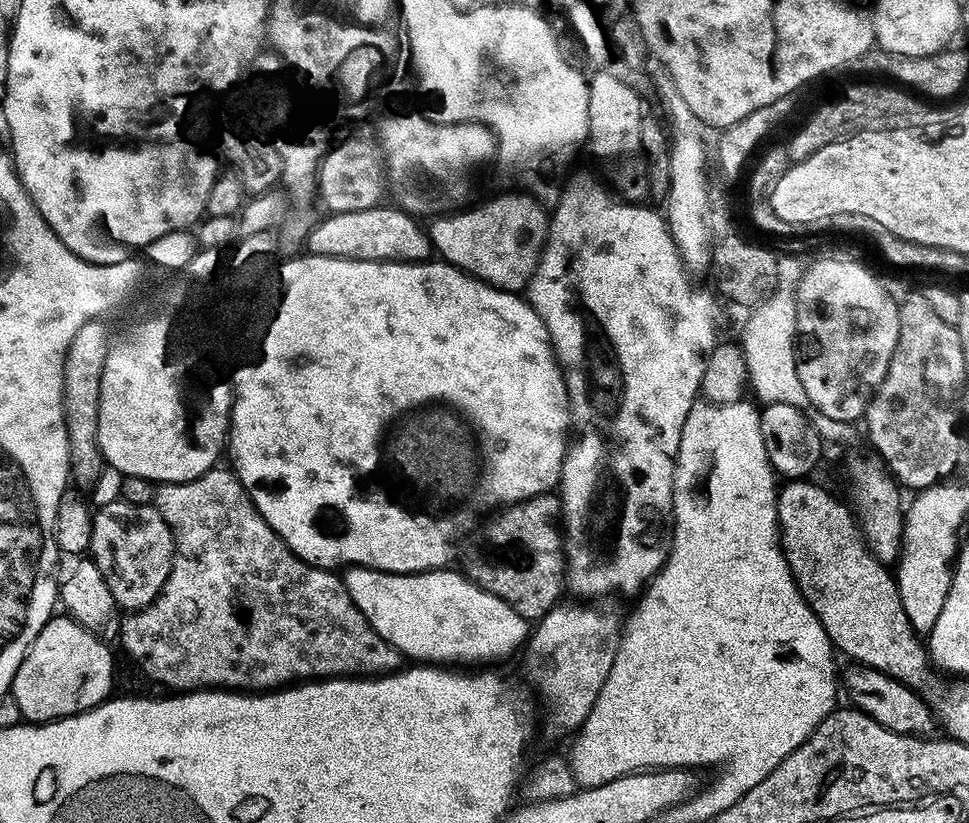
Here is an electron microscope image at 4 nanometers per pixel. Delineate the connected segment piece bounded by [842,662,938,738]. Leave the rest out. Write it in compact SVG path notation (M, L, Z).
M855 662L847 665L849 668L842 672L842 692L848 695L847 703L864 712L874 722L878 722L886 730L894 734L907 736L923 736L925 738L937 731L938 721L925 697L915 688L907 688L900 680L893 680L884 672L866 667Z

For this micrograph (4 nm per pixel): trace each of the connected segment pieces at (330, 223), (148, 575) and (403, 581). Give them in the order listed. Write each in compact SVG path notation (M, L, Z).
M381 202L370 210L350 210L325 215L325 220L317 219L308 230L306 248L313 256L346 258L347 260L402 260L405 264L423 264L433 255L432 240L422 227L421 221L413 213L391 203Z
M116 500L95 509L90 559L102 570L102 578L106 578L106 586L110 586L117 608L139 610L152 604L170 574L175 554L172 531L157 507Z
M352 566L343 573L342 579L346 586L346 590L350 594L350 598L362 610L362 614L368 619L370 626L374 626L376 633L380 635L383 640L388 641L389 644L393 644L397 652L403 654L405 657L413 656L413 658L416 659L413 661L427 662L432 666L472 666L464 664L472 664L475 660L496 660L499 656L510 655L516 647L519 649L526 640L526 631L524 632L526 621L520 617L506 601L494 594L490 594L485 588L480 588L473 580L469 580L468 577L464 575L463 571L448 571L452 570L449 570L447 567L442 567L422 572L381 572L379 568Z

